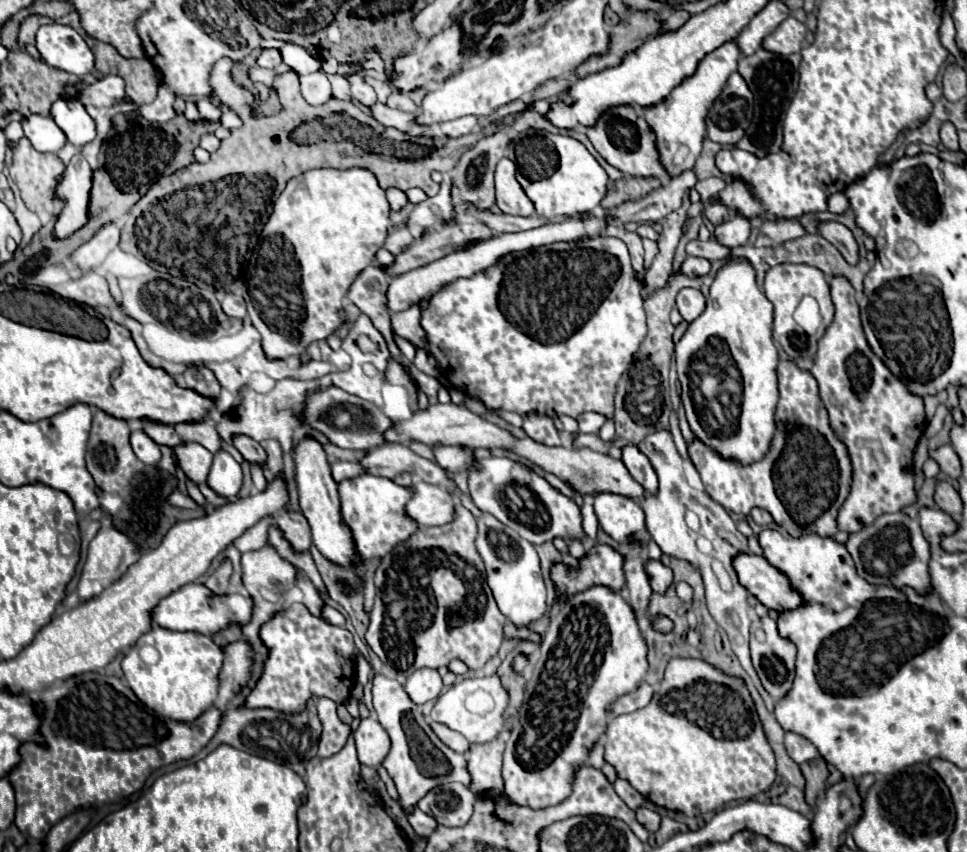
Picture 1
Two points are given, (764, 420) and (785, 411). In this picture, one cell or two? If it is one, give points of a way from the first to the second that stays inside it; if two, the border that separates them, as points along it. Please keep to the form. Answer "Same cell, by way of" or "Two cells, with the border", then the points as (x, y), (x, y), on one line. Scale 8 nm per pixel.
Two cells, with the border (759, 460), (764, 458), (766, 452), (770, 449), (772, 436), (776, 429), (775, 411), (779, 398), (778, 377), (776, 373)

